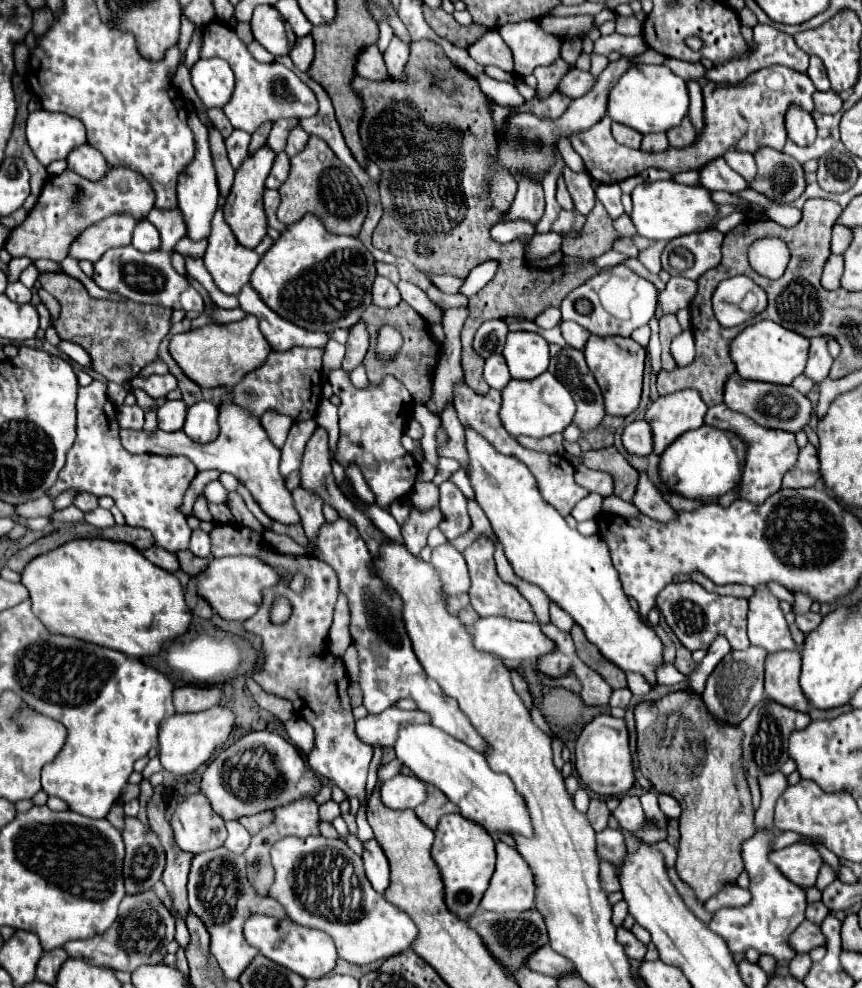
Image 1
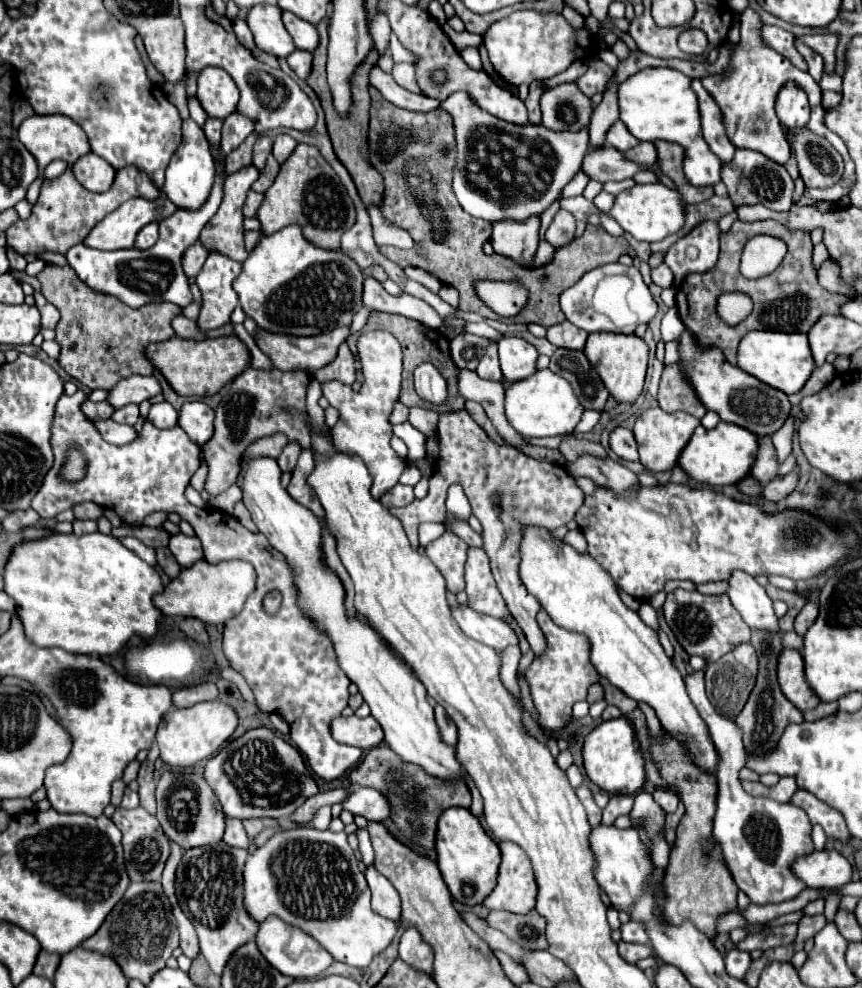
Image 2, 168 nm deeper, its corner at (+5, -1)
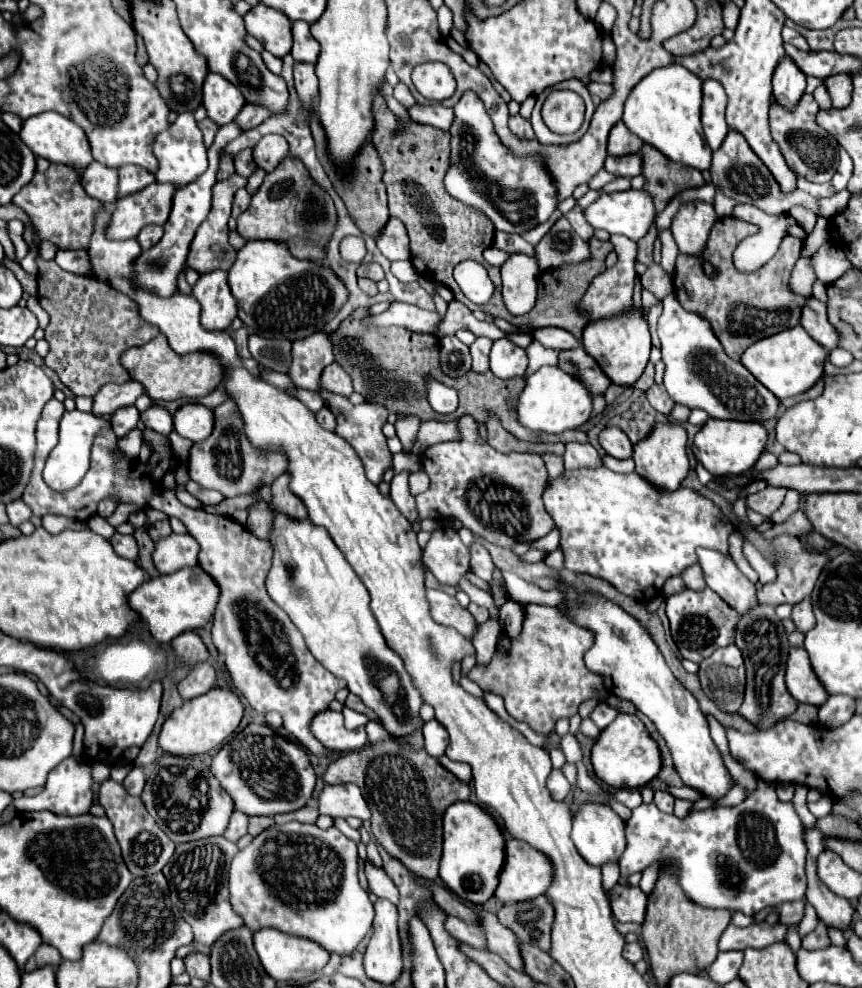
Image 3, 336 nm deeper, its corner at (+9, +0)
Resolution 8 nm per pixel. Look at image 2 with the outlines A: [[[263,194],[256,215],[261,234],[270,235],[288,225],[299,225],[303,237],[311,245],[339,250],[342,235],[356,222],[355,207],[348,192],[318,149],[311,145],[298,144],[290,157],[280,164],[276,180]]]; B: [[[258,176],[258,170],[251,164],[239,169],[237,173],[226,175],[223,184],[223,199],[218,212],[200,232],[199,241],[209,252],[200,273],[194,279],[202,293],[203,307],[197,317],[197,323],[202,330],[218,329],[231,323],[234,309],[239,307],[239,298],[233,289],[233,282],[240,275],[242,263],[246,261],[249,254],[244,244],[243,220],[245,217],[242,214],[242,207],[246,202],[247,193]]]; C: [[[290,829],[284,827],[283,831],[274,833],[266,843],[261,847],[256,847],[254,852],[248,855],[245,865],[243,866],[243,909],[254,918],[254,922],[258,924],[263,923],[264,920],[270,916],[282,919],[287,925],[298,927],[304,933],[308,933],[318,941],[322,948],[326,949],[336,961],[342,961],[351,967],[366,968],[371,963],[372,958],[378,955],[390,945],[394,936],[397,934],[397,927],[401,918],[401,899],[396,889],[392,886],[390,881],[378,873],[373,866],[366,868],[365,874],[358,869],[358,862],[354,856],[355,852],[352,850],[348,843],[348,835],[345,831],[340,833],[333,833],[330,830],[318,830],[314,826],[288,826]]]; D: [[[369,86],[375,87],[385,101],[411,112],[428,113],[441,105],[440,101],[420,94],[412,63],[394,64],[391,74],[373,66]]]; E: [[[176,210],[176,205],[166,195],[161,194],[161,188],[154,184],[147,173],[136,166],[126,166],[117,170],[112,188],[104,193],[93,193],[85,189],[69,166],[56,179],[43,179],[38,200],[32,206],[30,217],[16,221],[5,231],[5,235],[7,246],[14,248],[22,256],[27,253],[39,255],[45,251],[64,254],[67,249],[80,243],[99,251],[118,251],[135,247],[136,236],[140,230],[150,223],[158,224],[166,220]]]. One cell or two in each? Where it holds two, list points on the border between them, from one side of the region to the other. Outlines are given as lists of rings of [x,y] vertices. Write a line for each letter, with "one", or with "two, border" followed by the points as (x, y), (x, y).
A: one
B: two, border (209, 252), (219, 252), (230, 259), (237, 260), (241, 264)
C: two, border (365, 874), (364, 877), (370, 892), (371, 908), (379, 914), (386, 916), (397, 925)
D: two, border (391, 73), (391, 76), (402, 87), (419, 93)
E: two, border (160, 195), (151, 200), (141, 196), (125, 200), (106, 214), (88, 233), (83, 242)

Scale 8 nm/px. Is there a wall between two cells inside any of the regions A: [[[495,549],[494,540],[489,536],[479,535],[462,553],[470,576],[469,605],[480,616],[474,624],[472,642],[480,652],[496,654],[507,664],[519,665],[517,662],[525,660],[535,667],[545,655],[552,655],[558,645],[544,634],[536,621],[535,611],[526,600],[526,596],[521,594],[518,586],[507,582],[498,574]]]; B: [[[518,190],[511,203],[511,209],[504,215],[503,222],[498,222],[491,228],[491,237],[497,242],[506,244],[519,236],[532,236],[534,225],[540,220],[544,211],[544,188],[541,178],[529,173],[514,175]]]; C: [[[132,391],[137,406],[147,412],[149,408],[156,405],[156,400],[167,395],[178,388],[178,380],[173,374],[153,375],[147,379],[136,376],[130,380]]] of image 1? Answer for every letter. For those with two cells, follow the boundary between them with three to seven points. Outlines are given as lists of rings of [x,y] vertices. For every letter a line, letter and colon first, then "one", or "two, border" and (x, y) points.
A: two, border (480, 617), (494, 615), (522, 621), (535, 621)
B: two, border (503, 222), (523, 218), (533, 225)
C: two, border (132, 389), (134, 387), (142, 388), (155, 400)

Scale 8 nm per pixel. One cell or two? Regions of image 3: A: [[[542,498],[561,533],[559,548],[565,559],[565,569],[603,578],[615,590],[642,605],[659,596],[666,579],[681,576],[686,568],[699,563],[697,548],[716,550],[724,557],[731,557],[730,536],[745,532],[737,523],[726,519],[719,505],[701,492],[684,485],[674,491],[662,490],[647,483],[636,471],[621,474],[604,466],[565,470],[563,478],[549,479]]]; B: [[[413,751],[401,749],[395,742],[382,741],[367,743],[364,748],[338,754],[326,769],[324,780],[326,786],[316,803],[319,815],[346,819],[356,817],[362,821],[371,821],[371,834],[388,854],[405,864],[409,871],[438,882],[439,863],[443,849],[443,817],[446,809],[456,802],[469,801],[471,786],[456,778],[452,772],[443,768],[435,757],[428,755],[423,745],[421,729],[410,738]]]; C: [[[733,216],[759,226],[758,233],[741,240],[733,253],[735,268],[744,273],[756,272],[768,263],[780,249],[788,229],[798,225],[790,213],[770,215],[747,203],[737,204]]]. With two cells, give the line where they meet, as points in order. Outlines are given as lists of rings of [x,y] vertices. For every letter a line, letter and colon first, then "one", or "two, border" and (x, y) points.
A: one
B: two, border (326, 785), (353, 783), (360, 790), (361, 796), (369, 807), (371, 820)
C: one

